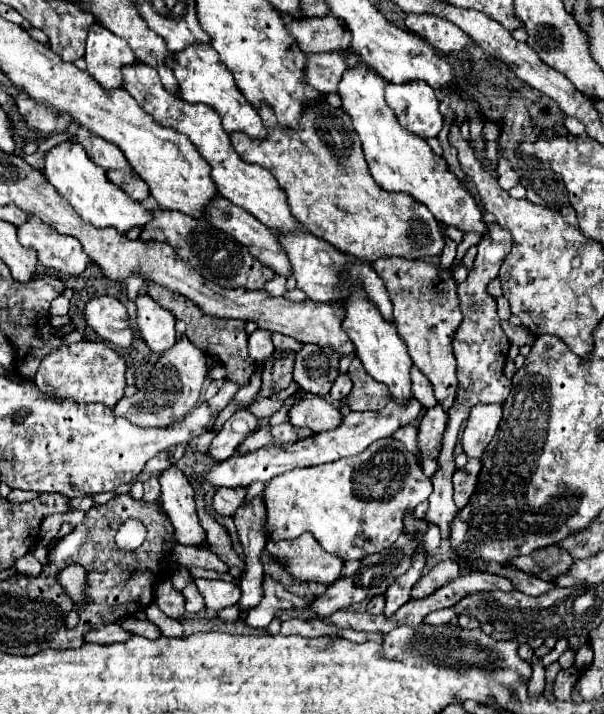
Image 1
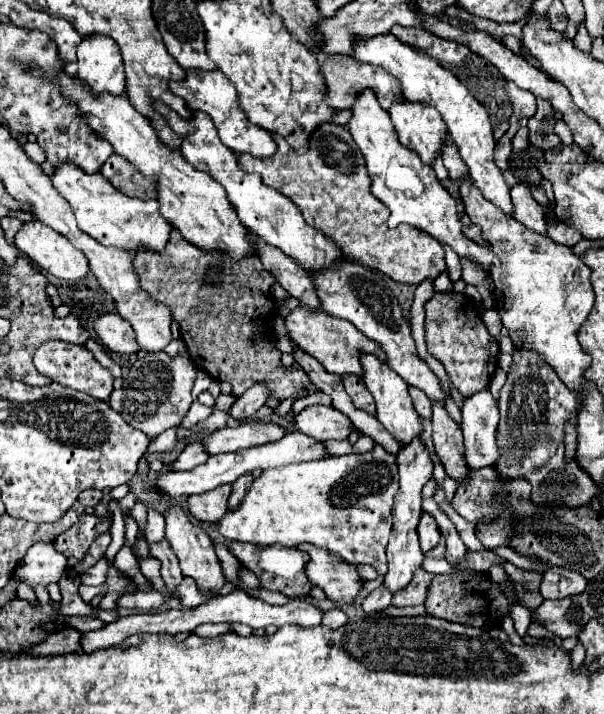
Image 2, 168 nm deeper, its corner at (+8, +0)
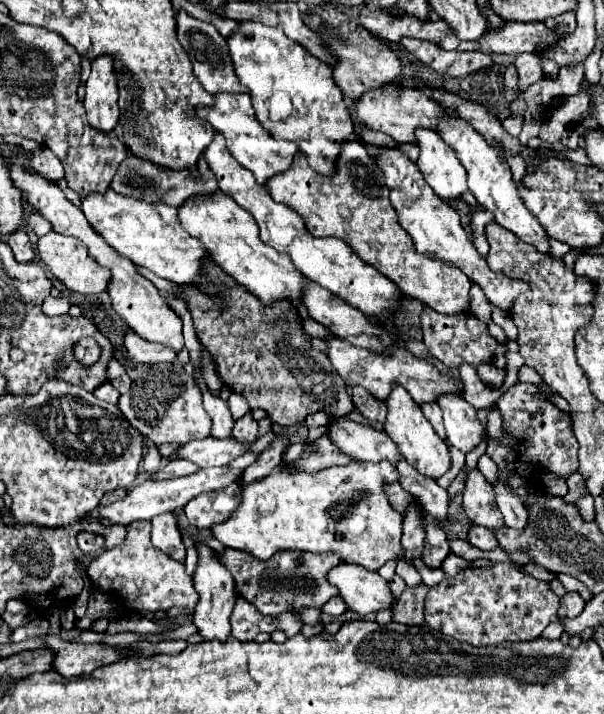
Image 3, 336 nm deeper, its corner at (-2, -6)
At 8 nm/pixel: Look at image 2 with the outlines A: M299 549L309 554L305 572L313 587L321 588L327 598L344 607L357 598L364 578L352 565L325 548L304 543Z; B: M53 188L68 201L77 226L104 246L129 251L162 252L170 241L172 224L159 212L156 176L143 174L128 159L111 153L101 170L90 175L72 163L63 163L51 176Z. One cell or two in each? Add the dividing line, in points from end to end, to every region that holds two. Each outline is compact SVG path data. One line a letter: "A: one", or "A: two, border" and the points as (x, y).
A: one
B: two, border (100, 171), (106, 179), (123, 193), (144, 199), (156, 199)

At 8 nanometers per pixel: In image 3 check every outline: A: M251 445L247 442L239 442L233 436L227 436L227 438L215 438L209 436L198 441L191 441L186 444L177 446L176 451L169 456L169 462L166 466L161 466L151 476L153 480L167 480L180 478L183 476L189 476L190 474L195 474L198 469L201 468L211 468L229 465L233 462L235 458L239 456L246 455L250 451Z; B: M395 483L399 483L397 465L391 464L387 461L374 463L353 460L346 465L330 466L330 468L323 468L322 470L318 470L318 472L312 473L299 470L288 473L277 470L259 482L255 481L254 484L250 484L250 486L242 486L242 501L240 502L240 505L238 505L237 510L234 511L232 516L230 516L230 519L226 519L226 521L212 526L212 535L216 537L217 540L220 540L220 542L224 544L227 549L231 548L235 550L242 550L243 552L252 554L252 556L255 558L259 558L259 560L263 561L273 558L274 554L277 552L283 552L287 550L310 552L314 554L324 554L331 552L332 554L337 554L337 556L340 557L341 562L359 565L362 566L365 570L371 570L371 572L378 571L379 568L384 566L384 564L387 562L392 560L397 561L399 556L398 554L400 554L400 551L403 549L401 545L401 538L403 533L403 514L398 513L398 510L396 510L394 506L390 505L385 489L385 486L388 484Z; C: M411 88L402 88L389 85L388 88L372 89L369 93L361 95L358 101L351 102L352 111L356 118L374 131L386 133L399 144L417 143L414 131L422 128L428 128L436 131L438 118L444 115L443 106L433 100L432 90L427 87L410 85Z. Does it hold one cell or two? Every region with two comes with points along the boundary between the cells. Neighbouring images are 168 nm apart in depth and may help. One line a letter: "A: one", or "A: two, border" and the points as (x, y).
A: two, border (169, 461), (176, 458), (184, 458), (193, 462), (199, 468)
B: one
C: one

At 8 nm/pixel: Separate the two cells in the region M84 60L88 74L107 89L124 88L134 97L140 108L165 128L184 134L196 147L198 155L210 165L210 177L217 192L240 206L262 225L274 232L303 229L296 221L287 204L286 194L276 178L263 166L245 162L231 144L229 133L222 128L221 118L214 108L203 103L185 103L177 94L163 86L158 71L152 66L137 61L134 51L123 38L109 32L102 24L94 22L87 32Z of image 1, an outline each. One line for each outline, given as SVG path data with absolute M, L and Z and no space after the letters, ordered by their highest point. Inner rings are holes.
M94 22L87 32L84 60L88 74L107 89L122 87L122 66L137 61L126 40L98 22Z
M136 61L121 68L123 79L122 87L134 97L140 108L165 128L176 130L184 134L196 147L198 155L210 165L210 177L216 185L217 192L230 200L236 206L240 206L262 225L274 232L303 229L296 221L287 204L286 194L280 188L276 178L263 166L245 162L236 153L231 144L229 133L222 128L221 118L214 108L203 103L185 103L177 94L168 92L163 86L158 71L152 66Z

